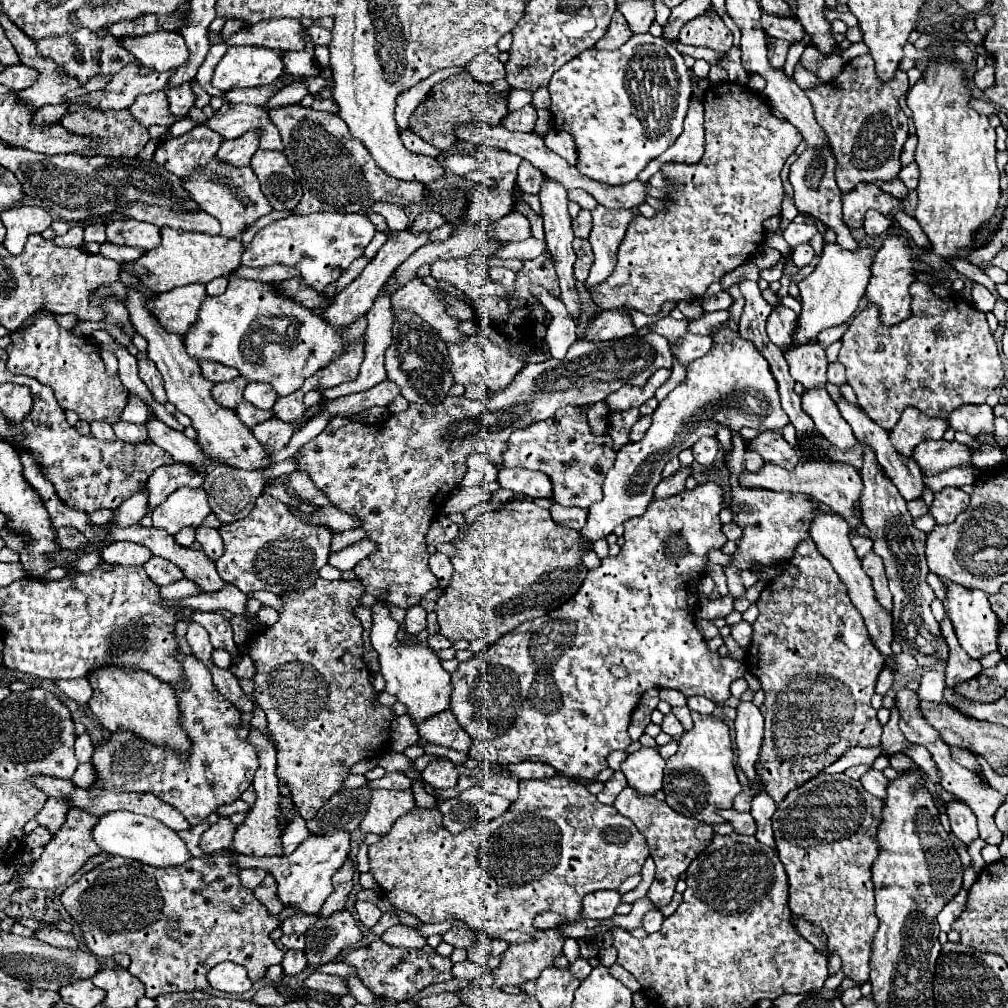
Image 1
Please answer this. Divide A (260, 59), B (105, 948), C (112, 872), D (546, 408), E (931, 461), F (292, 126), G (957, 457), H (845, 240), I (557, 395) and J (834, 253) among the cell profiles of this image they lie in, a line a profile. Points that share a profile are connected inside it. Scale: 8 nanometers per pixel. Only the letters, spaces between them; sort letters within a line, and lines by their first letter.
A
B C
D I
E G
F
H
J

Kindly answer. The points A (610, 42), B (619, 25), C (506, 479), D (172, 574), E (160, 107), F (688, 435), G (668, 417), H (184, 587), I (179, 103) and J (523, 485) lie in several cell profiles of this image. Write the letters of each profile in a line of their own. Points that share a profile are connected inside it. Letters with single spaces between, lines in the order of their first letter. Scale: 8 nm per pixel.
A B
C J
D
E
F G
H
I

